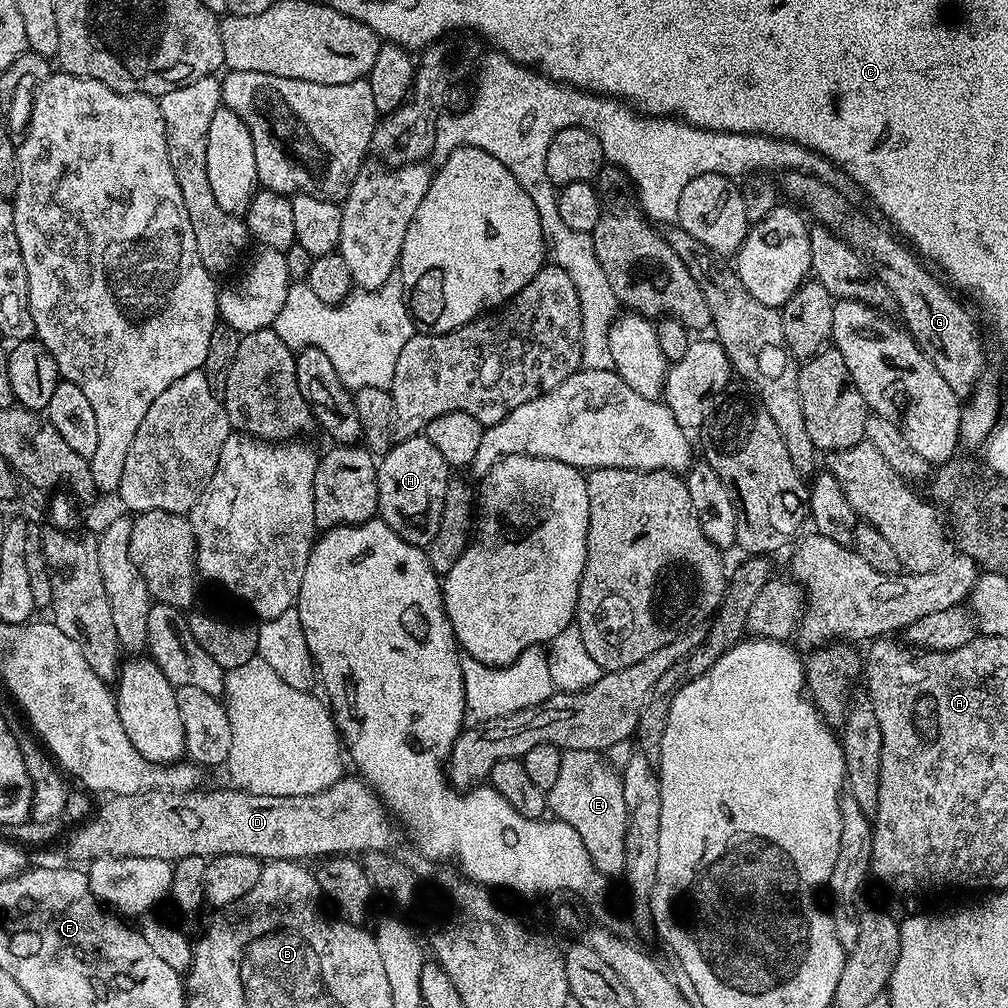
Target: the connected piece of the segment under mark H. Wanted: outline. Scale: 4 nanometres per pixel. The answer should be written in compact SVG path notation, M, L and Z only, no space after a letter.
M427 435L396 440L392 449L379 457L376 477L379 519L406 542L416 548L427 549L428 544L434 542L434 534L438 534L438 522L442 522L442 502L446 502L446 486L450 479L450 465L446 458L438 454L434 442L430 442Z

